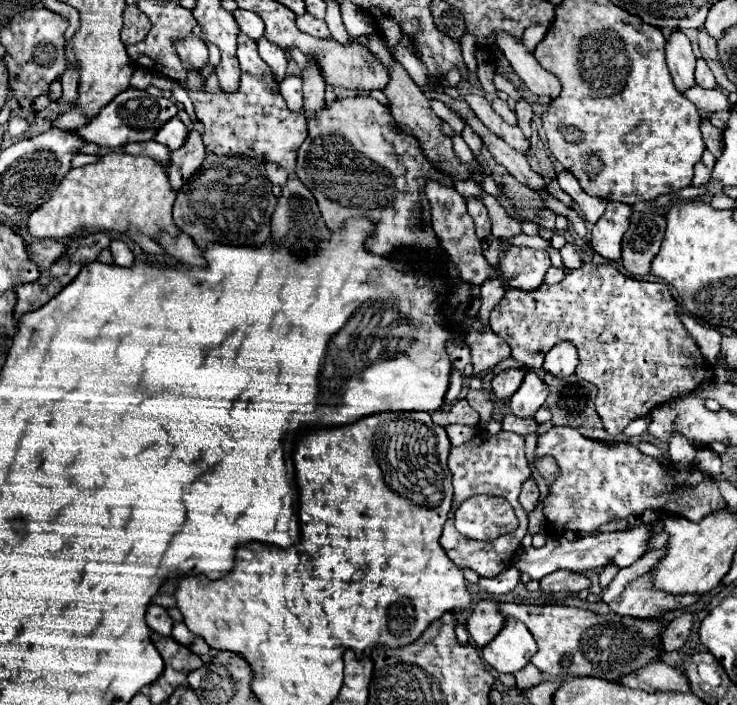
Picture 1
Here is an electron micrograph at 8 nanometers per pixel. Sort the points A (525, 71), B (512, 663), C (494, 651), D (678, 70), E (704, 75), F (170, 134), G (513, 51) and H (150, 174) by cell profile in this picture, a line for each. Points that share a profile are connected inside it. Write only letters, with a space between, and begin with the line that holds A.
A G
B C
D
E
F
H

